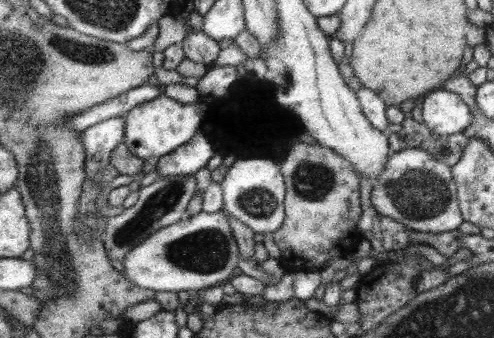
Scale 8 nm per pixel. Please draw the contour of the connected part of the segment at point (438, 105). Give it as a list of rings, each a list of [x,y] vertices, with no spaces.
[[[447,89],[430,92],[422,100],[422,118],[432,133],[441,135],[464,133],[475,120],[471,108],[459,94]]]

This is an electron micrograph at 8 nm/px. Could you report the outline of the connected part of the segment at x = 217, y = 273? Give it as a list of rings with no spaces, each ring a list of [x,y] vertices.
[[[200,211],[196,216],[187,216],[180,223],[175,223],[166,228],[154,232],[147,239],[140,241],[138,246],[126,253],[124,272],[128,280],[142,288],[162,292],[180,292],[180,290],[199,291],[216,285],[225,284],[234,274],[234,268],[238,267],[240,255],[239,245],[235,240],[235,234],[231,232],[230,221],[223,212]]]

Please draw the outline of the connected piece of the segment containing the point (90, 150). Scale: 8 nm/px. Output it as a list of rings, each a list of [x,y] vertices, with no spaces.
[[[110,118],[79,134],[86,150],[88,180],[94,180],[102,166],[110,165],[110,154],[123,142],[125,118]]]

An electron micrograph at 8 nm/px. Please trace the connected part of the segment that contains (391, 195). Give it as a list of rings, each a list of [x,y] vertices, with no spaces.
[[[408,148],[389,157],[382,174],[372,183],[370,203],[379,214],[421,233],[447,233],[464,222],[451,167],[418,148]]]

